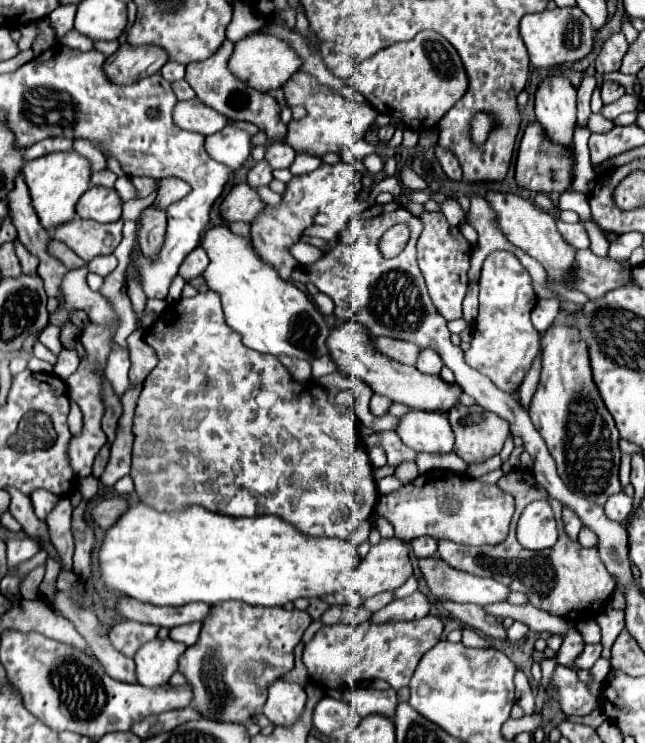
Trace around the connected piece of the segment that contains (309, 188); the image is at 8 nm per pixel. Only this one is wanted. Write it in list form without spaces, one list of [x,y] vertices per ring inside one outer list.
[[[340,161],[336,165],[326,165],[322,163],[316,171],[300,177],[292,177],[288,183],[288,191],[284,193],[282,205],[280,207],[266,207],[262,217],[258,217],[252,223],[252,245],[258,253],[258,257],[266,263],[272,265],[278,275],[288,281],[290,273],[296,269],[296,259],[288,253],[288,249],[298,243],[300,235],[304,233],[306,227],[314,225],[314,215],[318,213],[328,213],[334,207],[346,205],[356,199],[356,195],[362,189],[362,177],[356,173],[348,163]]]

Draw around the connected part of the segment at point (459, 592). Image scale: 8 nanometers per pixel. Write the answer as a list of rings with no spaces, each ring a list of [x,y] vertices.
[[[438,555],[418,559],[418,567],[424,575],[424,581],[430,593],[442,601],[442,597],[450,597],[450,601],[458,603],[476,603],[488,605],[496,601],[506,601],[510,589],[494,579],[476,577],[464,571],[450,569]]]

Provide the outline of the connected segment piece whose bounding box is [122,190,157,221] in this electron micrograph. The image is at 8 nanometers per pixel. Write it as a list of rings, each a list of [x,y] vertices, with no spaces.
[[[157,190],[146,198],[126,201],[126,203],[124,203],[124,213],[122,213],[124,221],[136,221],[136,219],[140,217],[142,210],[154,202],[156,195]]]

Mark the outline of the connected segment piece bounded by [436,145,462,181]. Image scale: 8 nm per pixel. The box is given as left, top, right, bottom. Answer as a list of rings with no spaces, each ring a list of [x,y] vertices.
[[[440,145],[436,147],[436,155],[440,155],[440,157],[438,157],[438,163],[442,165],[446,177],[448,177],[450,181],[460,181],[460,179],[462,179],[462,169],[460,169],[458,159],[456,159],[452,153],[448,153],[446,149],[442,149]]]

